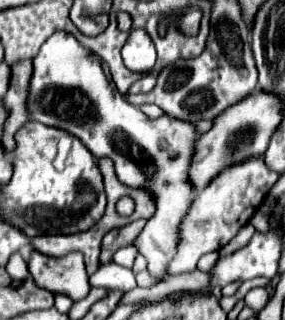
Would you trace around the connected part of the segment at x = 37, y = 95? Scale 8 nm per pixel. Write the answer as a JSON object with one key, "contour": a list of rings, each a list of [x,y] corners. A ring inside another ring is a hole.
{"contour":[[[53,33],[33,65],[33,87],[27,101],[31,119],[79,137],[95,157],[109,157],[115,163],[115,173],[119,173],[123,185],[143,189],[153,197],[155,213],[135,245],[149,261],[147,271],[151,277],[167,279],[167,265],[179,245],[179,225],[193,201],[193,185],[187,181],[187,173],[199,137],[195,125],[167,115],[157,119],[145,117],[137,107],[127,103],[115,83],[109,81],[108,66],[103,59],[85,49],[71,33]],[[67,88],[78,89],[81,95],[67,95]]]}

